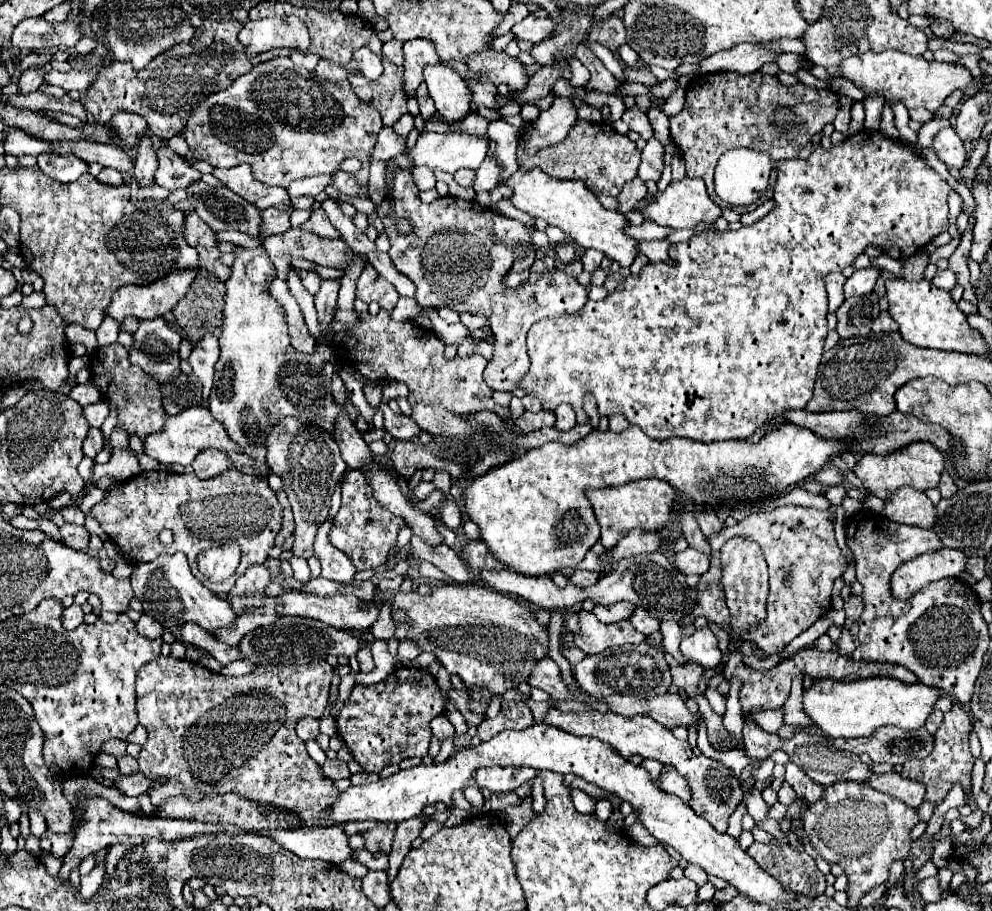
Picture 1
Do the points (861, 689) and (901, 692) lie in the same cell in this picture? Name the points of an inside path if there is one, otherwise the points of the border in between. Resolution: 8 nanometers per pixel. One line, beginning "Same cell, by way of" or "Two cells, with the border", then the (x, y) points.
Same cell, by way of (881, 690)

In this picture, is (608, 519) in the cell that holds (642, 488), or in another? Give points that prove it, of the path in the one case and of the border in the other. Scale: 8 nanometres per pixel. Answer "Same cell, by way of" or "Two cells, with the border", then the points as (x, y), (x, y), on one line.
Same cell, by way of (621, 499)

